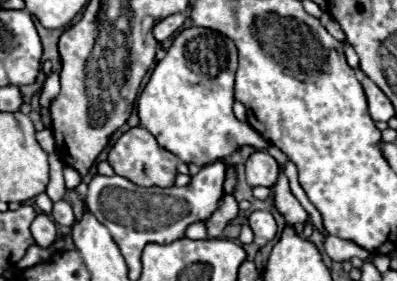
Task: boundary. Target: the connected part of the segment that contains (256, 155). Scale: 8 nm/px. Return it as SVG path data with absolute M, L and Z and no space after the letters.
M254 151L248 157L248 185L256 187L256 185L264 185L264 187L272 187L278 179L278 163L274 161L274 157L268 151Z

